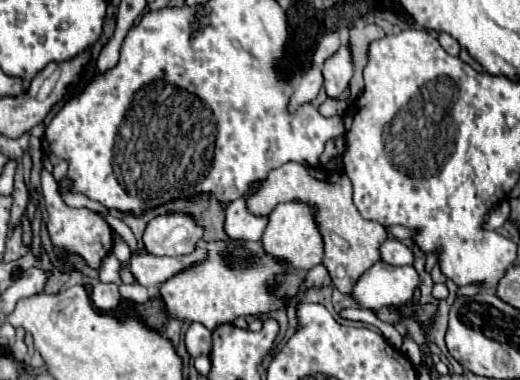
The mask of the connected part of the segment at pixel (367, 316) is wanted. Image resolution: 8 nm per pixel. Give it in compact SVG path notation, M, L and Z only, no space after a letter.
M342 309L342 317L344 319L352 319L352 321L364 321L364 323L372 323L376 327L382 327L382 321L376 317L374 311L366 311L366 309Z

